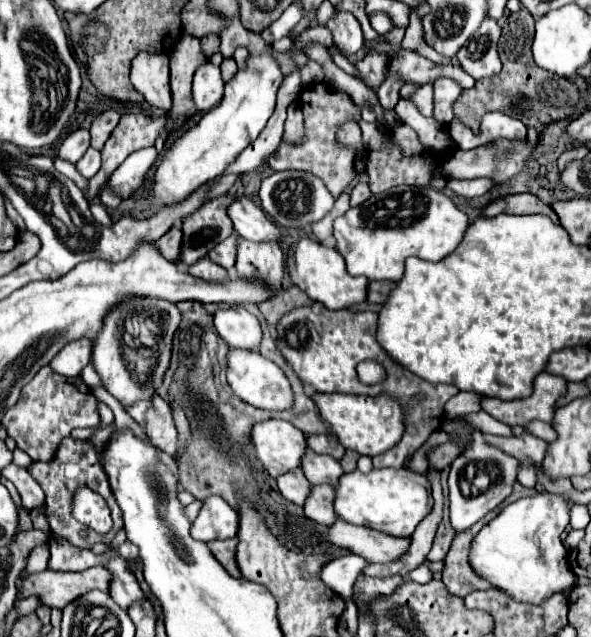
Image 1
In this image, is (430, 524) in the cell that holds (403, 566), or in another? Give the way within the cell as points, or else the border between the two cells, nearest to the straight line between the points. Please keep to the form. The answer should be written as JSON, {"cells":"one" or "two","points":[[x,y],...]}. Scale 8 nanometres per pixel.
{"cells":"one","points":[[421,547]]}

